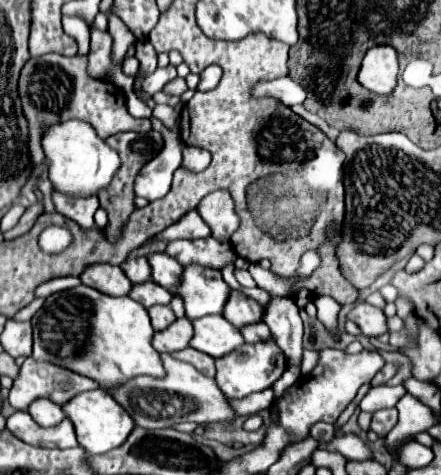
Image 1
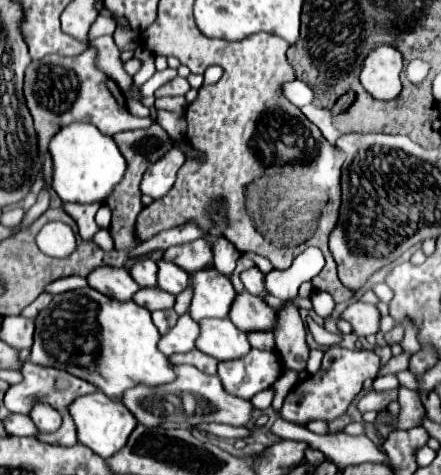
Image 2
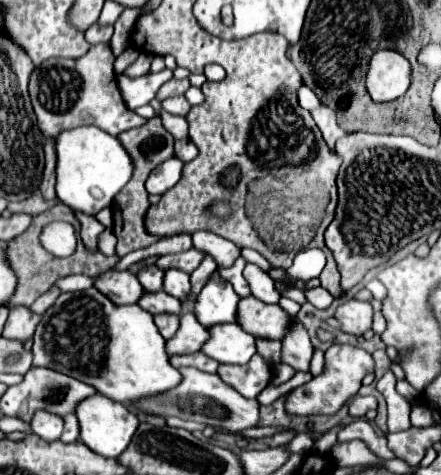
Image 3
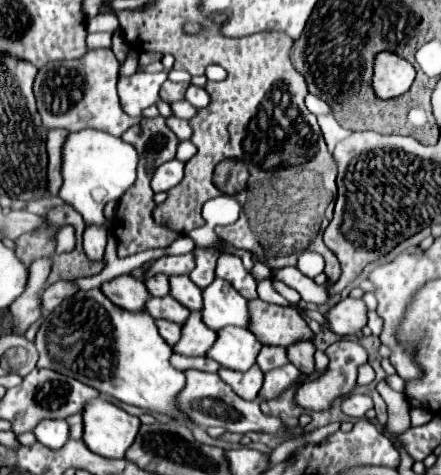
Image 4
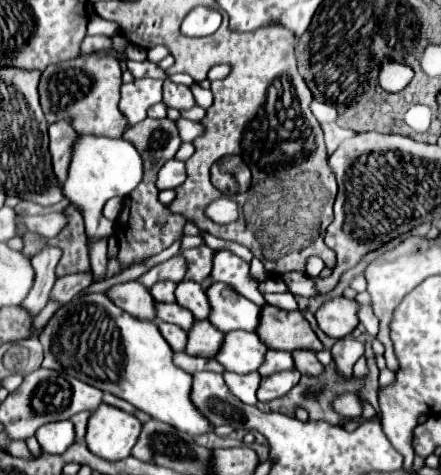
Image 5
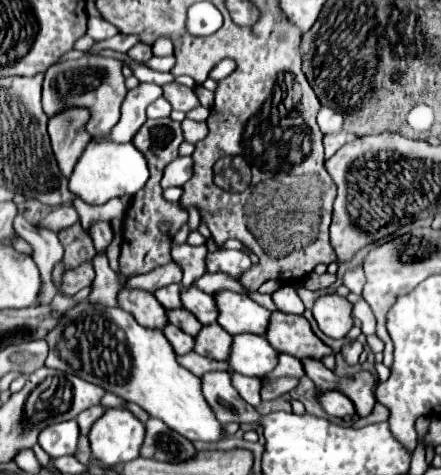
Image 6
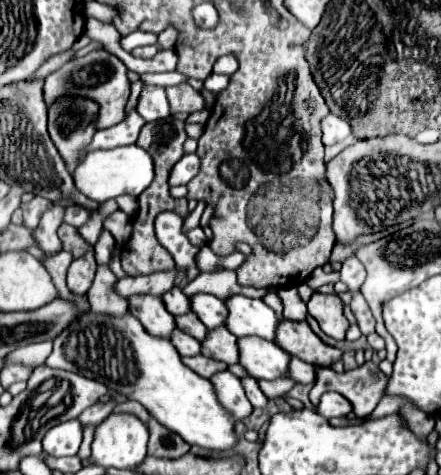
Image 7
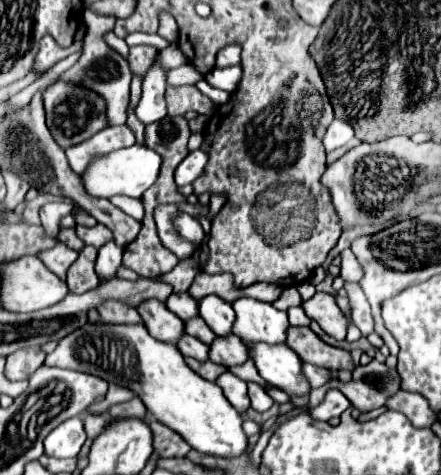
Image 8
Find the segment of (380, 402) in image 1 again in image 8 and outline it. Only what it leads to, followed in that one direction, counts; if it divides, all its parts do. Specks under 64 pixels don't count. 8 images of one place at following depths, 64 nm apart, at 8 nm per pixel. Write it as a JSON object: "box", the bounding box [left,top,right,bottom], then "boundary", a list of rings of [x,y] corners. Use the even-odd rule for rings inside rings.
{"box":[310,390,350,422],"boundary":[[[328,390],[324,400],[316,408],[310,410],[310,416],[314,420],[326,422],[326,420],[330,420],[334,416],[340,416],[348,406],[350,406],[350,400],[340,390]]]}

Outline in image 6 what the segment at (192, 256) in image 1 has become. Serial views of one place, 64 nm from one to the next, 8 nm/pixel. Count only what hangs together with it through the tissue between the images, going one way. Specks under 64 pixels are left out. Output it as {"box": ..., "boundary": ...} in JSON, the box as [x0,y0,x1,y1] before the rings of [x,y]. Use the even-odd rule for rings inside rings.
{"box":[122,262,182,292],"boundary":[[[170,262],[166,266],[160,266],[148,274],[132,276],[128,278],[122,288],[136,288],[136,290],[146,290],[146,292],[156,292],[158,288],[164,288],[166,284],[180,284],[182,280],[182,270],[178,264]]]}

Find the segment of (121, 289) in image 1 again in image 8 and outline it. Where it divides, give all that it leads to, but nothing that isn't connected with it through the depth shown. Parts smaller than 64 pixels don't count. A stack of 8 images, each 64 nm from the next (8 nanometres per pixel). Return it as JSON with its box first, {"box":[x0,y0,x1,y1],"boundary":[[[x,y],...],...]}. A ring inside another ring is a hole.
{"box":[138,300,186,346],"boundary":[[[148,300],[142,306],[138,306],[138,312],[144,320],[144,326],[156,340],[176,346],[180,342],[180,338],[186,334],[184,322],[174,312],[170,312],[166,308],[166,304],[162,304],[162,302]]]}

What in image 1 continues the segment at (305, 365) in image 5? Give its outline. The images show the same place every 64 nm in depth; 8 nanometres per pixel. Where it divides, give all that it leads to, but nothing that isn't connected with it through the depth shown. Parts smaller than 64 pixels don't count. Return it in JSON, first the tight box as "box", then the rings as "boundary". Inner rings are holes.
{"box":[264,298,304,366],"boundary":[[[272,298],[272,302],[266,306],[264,322],[268,324],[278,348],[284,352],[286,362],[290,366],[300,366],[304,352],[304,326],[296,302],[292,298]]]}

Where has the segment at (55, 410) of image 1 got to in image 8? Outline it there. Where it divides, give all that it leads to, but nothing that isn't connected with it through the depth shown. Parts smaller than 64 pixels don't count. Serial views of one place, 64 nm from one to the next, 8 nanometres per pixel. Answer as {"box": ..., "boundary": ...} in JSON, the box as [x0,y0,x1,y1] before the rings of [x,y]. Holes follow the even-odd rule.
{"box":[44,416,86,458],"boundary":[[[76,416],[72,420],[66,420],[46,436],[44,452],[46,456],[54,458],[76,458],[84,442],[86,442],[86,432],[82,420]]]}

